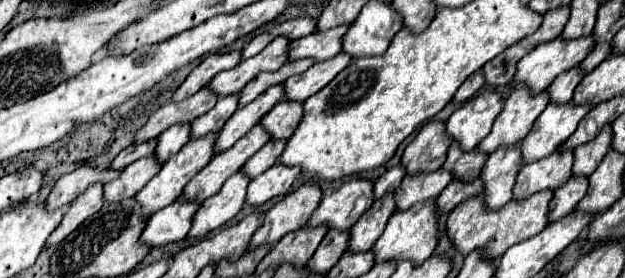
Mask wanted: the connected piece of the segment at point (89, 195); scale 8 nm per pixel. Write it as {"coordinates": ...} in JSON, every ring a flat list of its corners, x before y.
{"coordinates":[[95,183,91,185,83,195,79,195,71,207,67,209,67,215,63,217,63,223,59,225,59,231,55,231,55,235,51,235,51,239,47,241,47,247,59,243,61,239,65,239,71,231,75,231,87,217,91,217,93,213,97,213,103,207,103,183]]}

